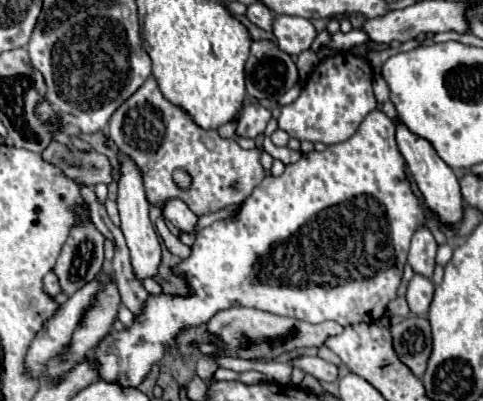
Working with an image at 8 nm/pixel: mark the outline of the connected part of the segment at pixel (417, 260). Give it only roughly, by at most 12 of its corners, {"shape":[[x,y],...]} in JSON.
{"shape":[[430,229],[414,233],[408,265],[432,277],[436,249]]}

